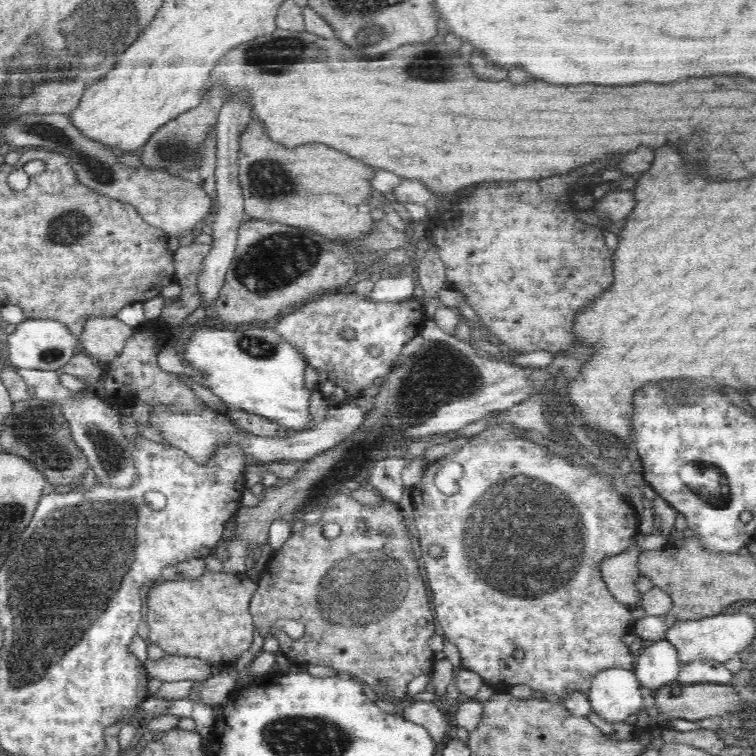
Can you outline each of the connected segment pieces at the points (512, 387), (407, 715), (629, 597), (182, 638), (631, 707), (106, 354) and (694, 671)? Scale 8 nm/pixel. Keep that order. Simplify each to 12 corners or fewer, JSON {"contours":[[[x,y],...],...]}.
{"contours":[[[433,320],[420,333],[468,354],[483,385],[438,408],[404,438],[458,431],[507,411],[559,377],[544,367],[480,358]],[[414,700],[402,717],[429,730],[438,742],[446,716],[432,702]],[[634,544],[601,565],[612,596],[629,610],[638,608],[639,555]],[[223,570],[147,594],[148,643],[227,668],[258,581]],[[633,671],[595,674],[588,693],[593,712],[624,722],[644,707]],[[90,317],[78,337],[96,362],[112,362],[136,329]],[[713,659],[679,667],[677,682],[731,684],[732,672]]]}

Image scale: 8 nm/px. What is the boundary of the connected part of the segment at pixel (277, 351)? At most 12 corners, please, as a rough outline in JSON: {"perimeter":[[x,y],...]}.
{"perimeter":[[199,325],[186,363],[229,407],[311,428],[306,361],[273,326]]}

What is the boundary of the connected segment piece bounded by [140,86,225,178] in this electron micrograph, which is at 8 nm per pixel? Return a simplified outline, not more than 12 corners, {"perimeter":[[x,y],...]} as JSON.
{"perimeter":[[224,88],[169,120],[141,147],[146,169],[186,178],[215,130]]}

